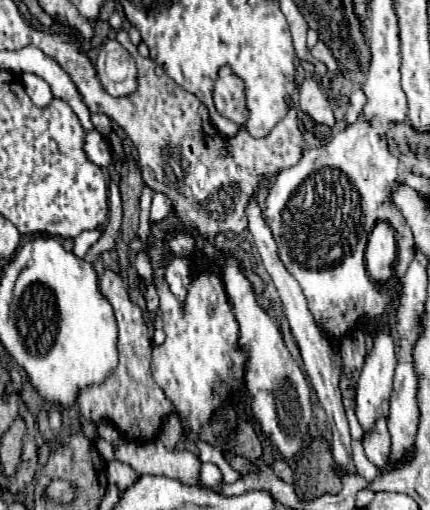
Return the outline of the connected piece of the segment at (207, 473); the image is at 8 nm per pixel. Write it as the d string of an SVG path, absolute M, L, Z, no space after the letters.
M206 463L206 465L202 465L200 479L202 479L202 483L206 483L208 487L214 487L214 485L218 485L218 483L222 481L222 473L220 473L220 469L218 469L214 463Z

